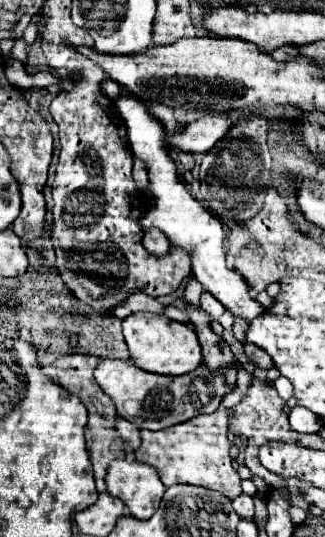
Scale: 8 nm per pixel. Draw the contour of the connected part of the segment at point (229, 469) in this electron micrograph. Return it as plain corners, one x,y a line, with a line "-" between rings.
240,368
237,373
235,391
225,397
213,414
195,416
183,424
175,424
165,430
141,430
141,446
135,450
135,460
155,466
161,482
165,486
173,484
195,484
209,490
217,490
229,500
241,494
241,478
231,460
231,442
227,428
227,410
238,404
247,393
251,384
251,375

